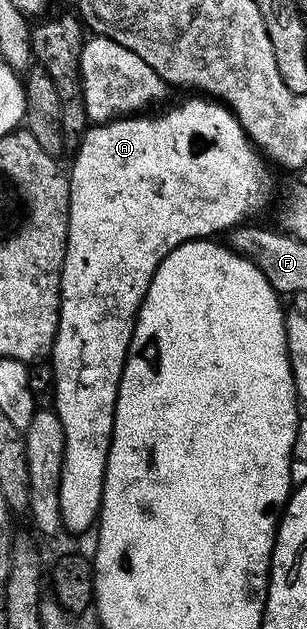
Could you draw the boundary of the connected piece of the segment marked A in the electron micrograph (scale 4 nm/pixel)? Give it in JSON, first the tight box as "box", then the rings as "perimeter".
{"box":[50,96,272,536],"perimeter":[[[208,96],[192,97],[196,98],[188,98],[185,102],[180,102],[177,106],[162,111],[161,114],[129,116],[116,118],[113,122],[89,125],[75,147],[75,150],[77,149],[76,159],[72,162],[72,170],[70,166],[68,179],[68,243],[66,244],[64,267],[60,273],[60,323],[50,355],[50,363],[53,366],[52,383],[55,386],[54,409],[58,420],[62,420],[62,432],[66,432],[66,448],[58,484],[60,525],[73,536],[84,531],[91,531],[100,517],[106,460],[110,452],[110,440],[114,428],[114,408],[120,387],[120,374],[124,371],[124,361],[128,355],[130,340],[136,327],[136,317],[140,311],[142,300],[150,288],[150,280],[154,276],[154,272],[159,268],[162,259],[182,243],[208,240],[213,236],[223,235],[233,226],[241,225],[245,219],[255,219],[252,218],[255,214],[260,214],[267,208],[268,196],[272,192],[272,174],[268,171],[269,163],[258,153],[252,141],[248,139],[248,133],[244,131],[242,124],[233,116],[231,110],[223,102],[213,100]]]}

